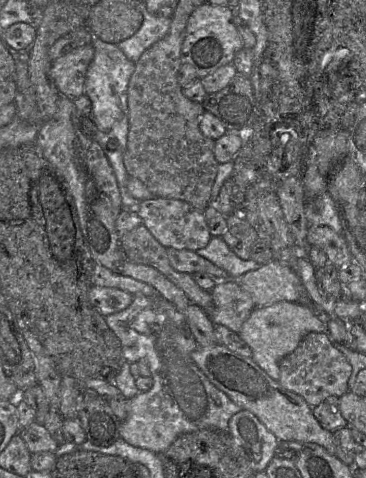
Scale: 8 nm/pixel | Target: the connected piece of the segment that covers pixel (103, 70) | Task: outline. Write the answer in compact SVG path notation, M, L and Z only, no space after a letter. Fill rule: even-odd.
M93 39L94 57L85 80L85 95L92 102L91 116L96 125L94 140L101 146L112 166L120 191L122 210L137 213L142 201L132 197L127 188L128 173L124 166L129 131L128 84L135 70L135 63L112 43Z

